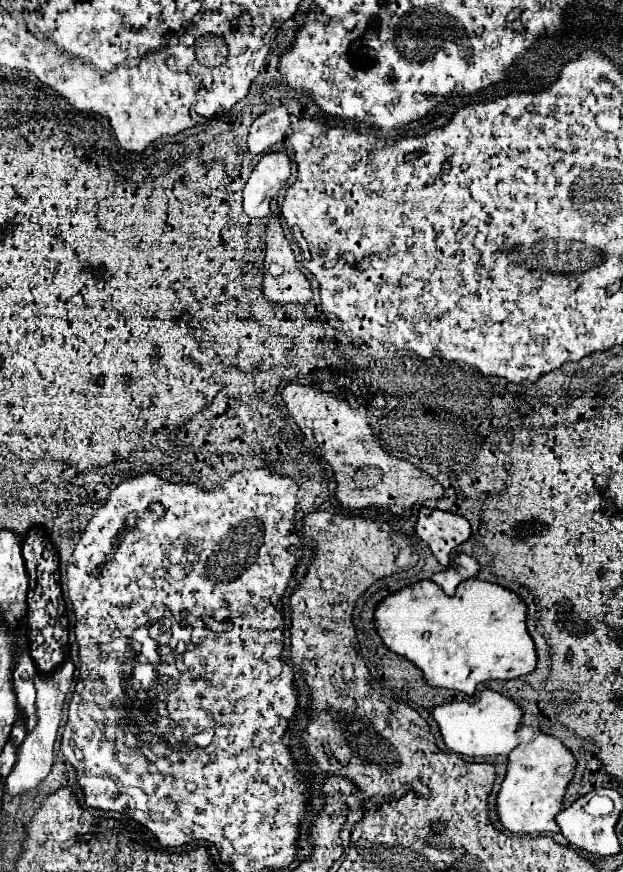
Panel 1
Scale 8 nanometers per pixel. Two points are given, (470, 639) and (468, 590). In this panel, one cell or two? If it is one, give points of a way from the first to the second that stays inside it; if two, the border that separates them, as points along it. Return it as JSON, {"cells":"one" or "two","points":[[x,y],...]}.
{"cells":"one","points":[[469,615]]}

